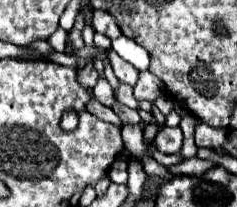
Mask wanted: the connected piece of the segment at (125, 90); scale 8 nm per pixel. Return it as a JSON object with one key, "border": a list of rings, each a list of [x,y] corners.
{"border":[[[119,83],[119,87],[115,89],[115,97],[117,97],[119,103],[123,103],[123,105],[127,105],[131,109],[137,109],[139,107],[139,103],[137,103],[137,99],[133,95],[133,87],[129,87],[125,83]]]}

